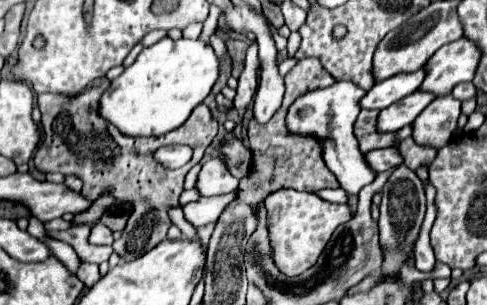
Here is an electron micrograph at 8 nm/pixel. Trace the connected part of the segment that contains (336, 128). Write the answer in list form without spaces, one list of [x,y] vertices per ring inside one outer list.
[[[337,82],[331,88],[321,88],[315,92],[307,92],[307,96],[301,96],[291,104],[289,114],[287,114],[287,126],[295,134],[313,134],[319,138],[325,138],[325,148],[323,148],[323,158],[327,168],[335,174],[337,182],[341,184],[343,190],[349,194],[359,194],[363,186],[371,184],[377,176],[365,160],[365,156],[359,150],[357,138],[353,136],[353,124],[355,118],[361,110],[359,102],[363,98],[363,88],[351,84],[351,82]]]

